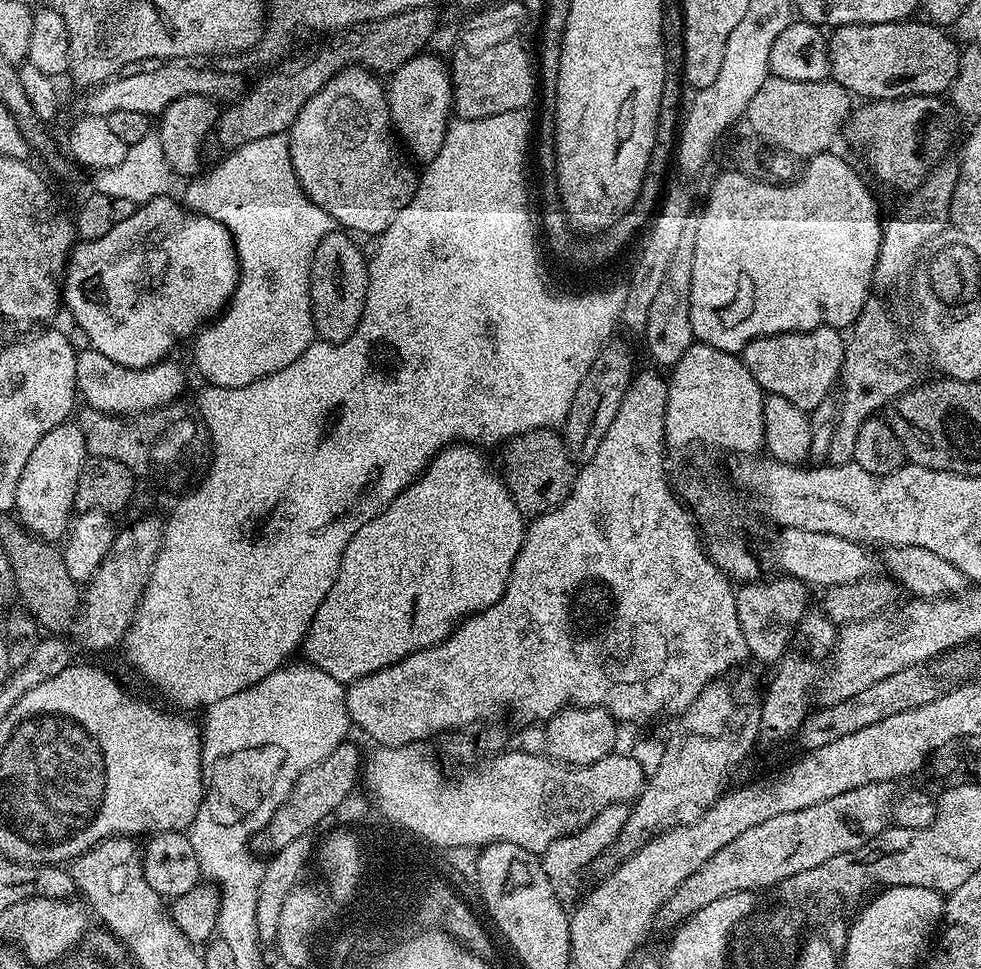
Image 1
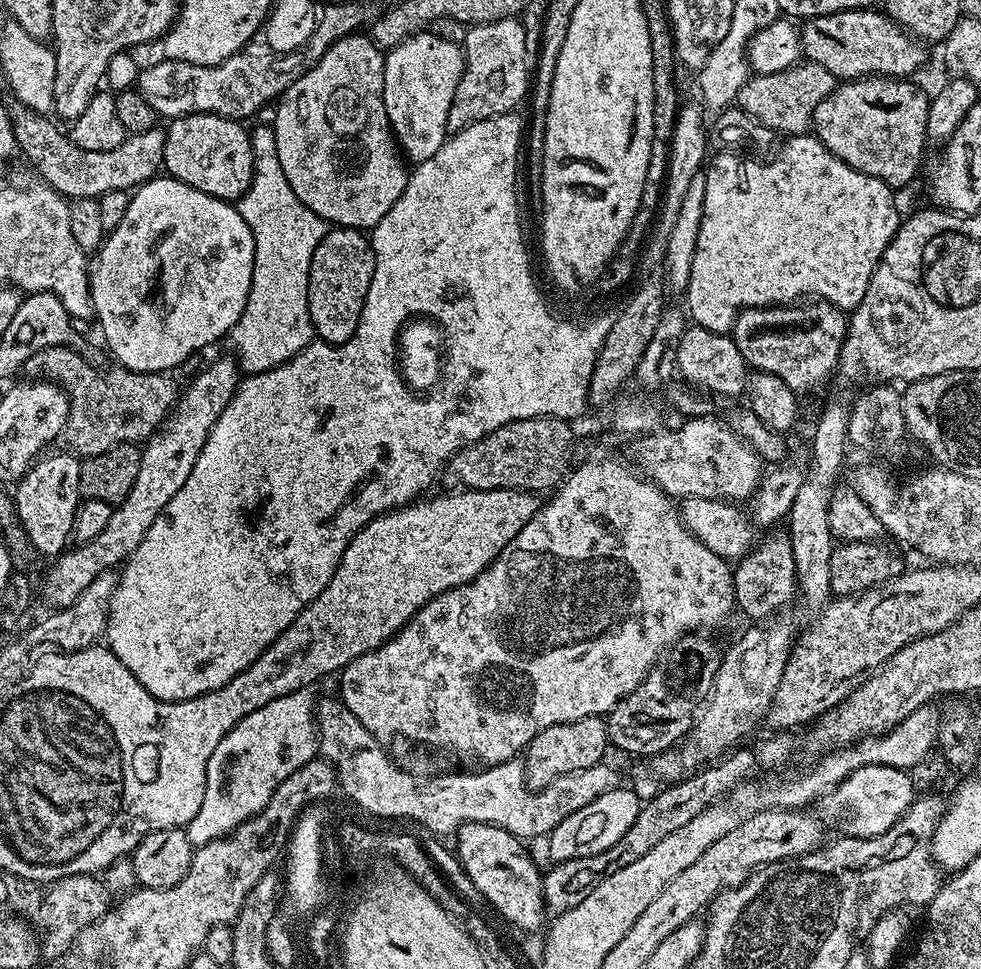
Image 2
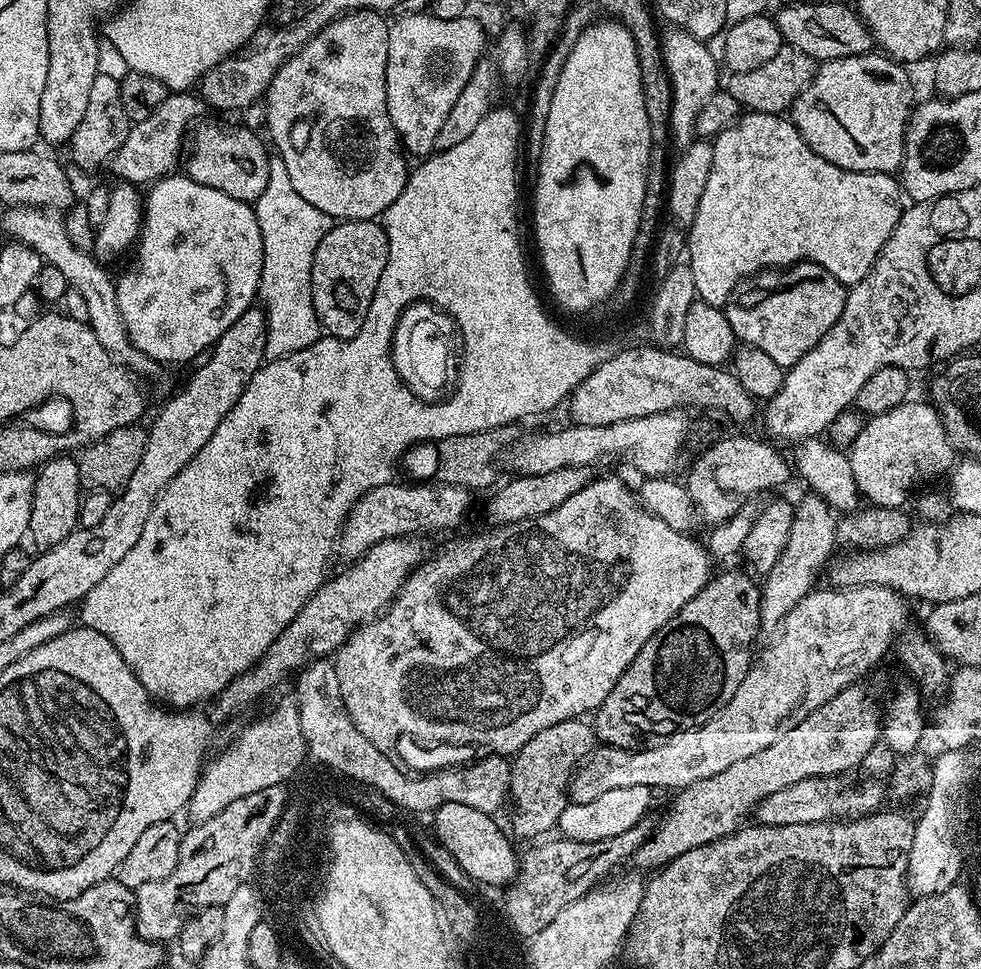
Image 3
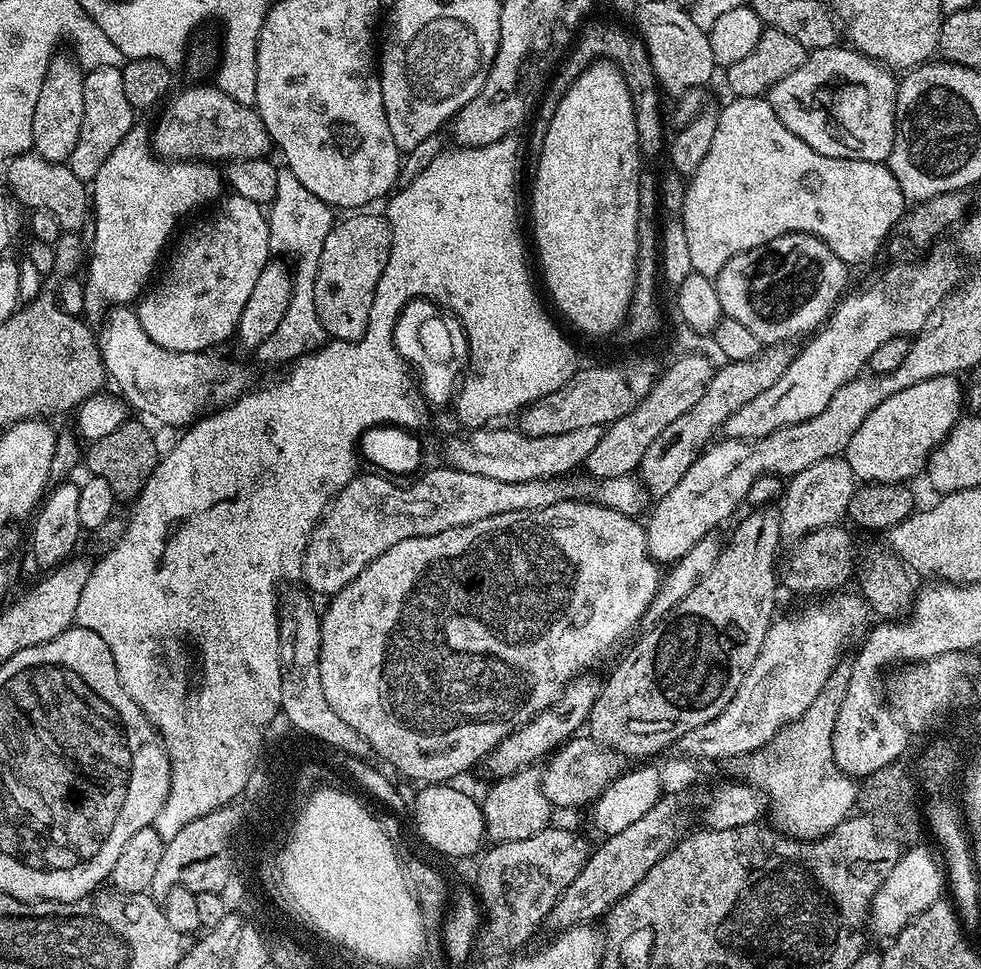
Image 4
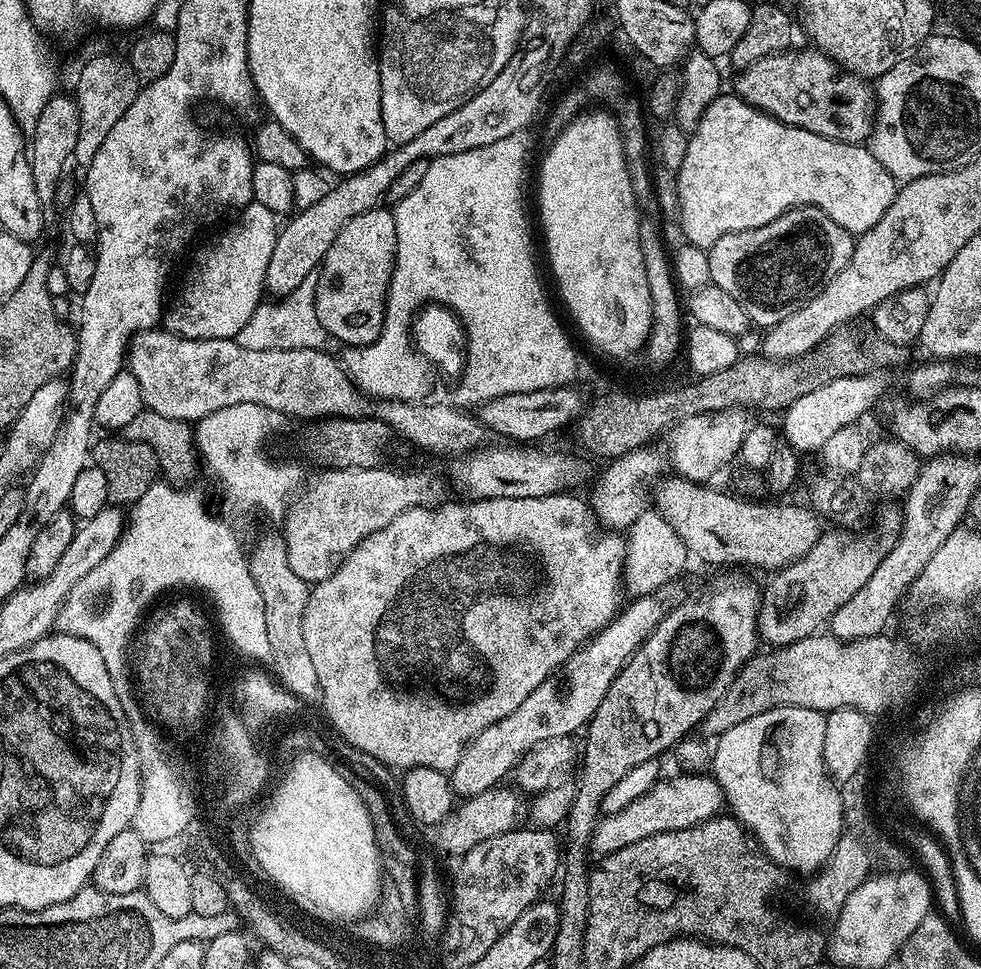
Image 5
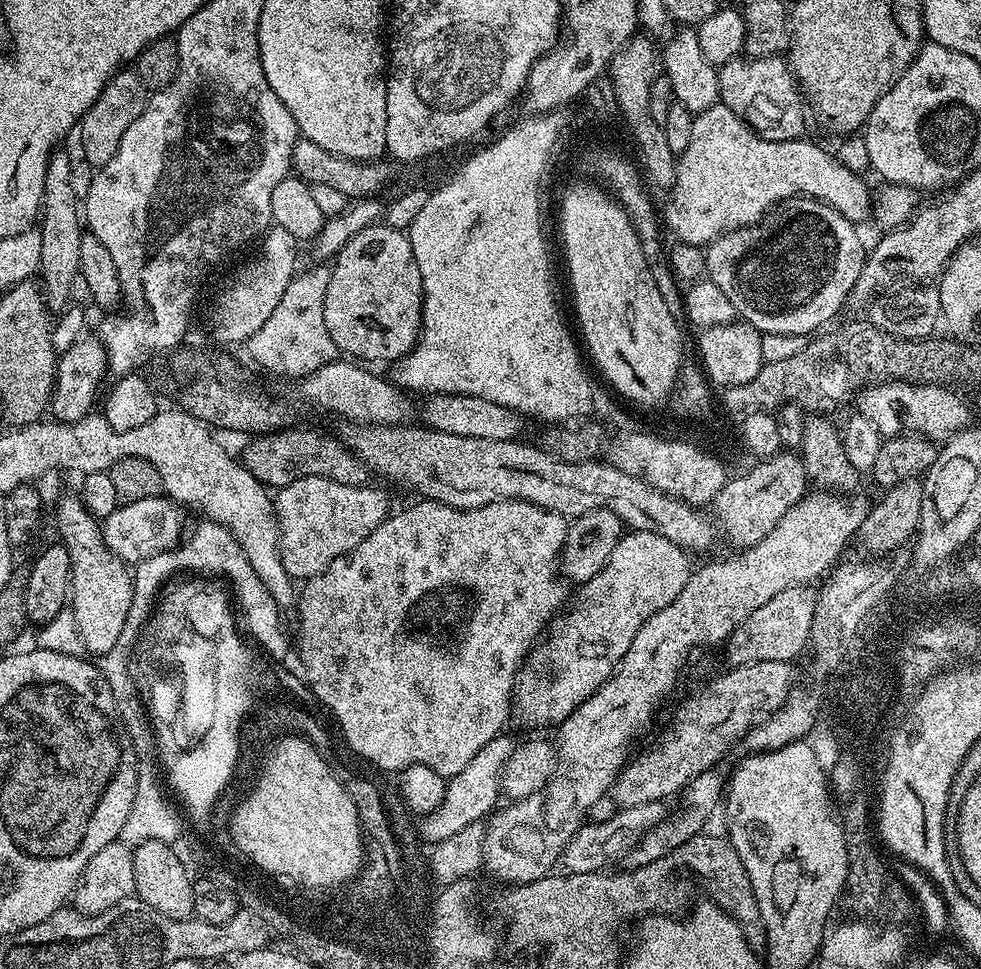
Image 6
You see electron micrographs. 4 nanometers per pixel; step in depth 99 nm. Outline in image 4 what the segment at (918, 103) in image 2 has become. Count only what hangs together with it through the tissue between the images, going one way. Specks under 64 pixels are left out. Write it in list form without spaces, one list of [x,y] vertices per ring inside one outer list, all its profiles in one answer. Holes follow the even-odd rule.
[[[851,46],[834,48],[813,48],[808,59],[798,66],[798,70],[790,70],[782,82],[778,82],[766,93],[772,109],[778,114],[782,126],[790,130],[806,146],[818,150],[818,154],[826,154],[830,158],[846,158],[847,160],[865,160],[882,164],[887,161],[890,150],[894,146],[896,133],[896,89],[897,77],[885,65],[871,60],[862,52]]]

